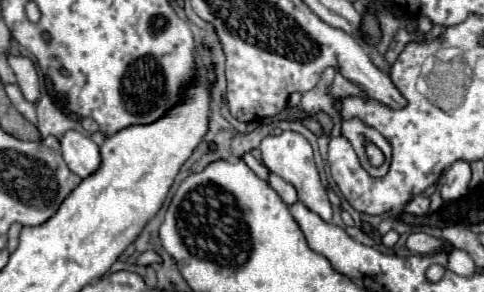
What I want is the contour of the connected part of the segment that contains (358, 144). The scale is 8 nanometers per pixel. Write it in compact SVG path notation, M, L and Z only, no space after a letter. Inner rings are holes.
M353 119L353 121L343 121L341 133L351 141L351 145L353 145L353 149L357 151L359 161L361 161L363 169L367 169L367 173L371 173L373 177L383 177L383 175L387 173L389 161L391 161L391 145L387 143L387 139L385 139L379 131L375 131L375 129L367 127L367 125L363 125L359 119ZM367 141L373 143L373 145L377 145L377 147L385 153L385 163L383 163L381 167L373 167L373 165L369 163L367 153L365 153L365 143L367 143Z

